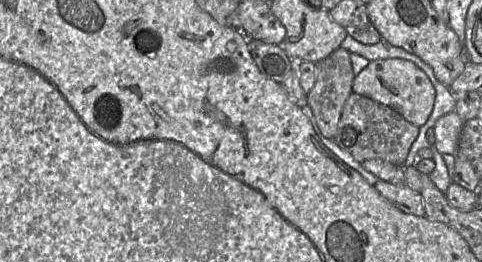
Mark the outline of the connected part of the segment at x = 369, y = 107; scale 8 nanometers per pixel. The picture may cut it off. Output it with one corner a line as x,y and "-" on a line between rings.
353,92
344,104
333,140
360,163
380,159
396,166
404,166
418,134
419,127
408,122
395,109

